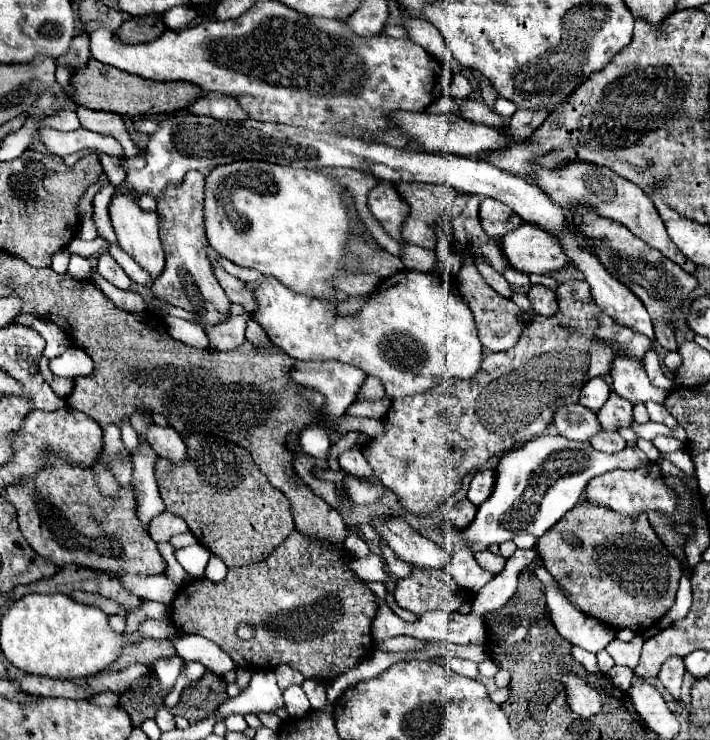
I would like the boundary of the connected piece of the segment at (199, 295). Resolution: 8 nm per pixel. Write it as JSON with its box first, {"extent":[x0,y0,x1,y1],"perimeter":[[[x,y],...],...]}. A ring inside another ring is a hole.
{"extent":[152,172,230,330],"perimeter":[[[188,172],[180,186],[168,188],[164,198],[158,202],[160,216],[160,238],[166,252],[166,268],[152,284],[152,296],[168,304],[180,306],[192,312],[204,330],[218,322],[230,318],[230,300],[214,278],[212,266],[206,258],[206,234],[202,220],[202,202],[204,202],[204,176],[200,172]]]}

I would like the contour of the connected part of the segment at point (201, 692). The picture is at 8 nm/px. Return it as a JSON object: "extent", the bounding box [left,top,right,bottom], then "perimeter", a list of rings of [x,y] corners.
{"extent":[172,672,226,724],"perimeter":[[[206,672],[190,690],[182,692],[178,706],[172,708],[172,714],[180,714],[190,724],[196,724],[226,700],[226,682],[212,672]]]}

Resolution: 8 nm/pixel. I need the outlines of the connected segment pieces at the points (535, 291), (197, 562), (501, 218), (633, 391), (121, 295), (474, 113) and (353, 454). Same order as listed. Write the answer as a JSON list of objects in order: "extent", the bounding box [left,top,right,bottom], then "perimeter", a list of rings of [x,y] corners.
[{"extent":[528,286,558,318],"perimeter":[[[532,286],[528,292],[528,300],[532,304],[534,314],[552,318],[552,314],[556,314],[558,310],[558,302],[556,302],[556,294],[550,288],[544,286]]]},{"extent":[176,544,210,578],"perimeter":[[[194,544],[188,548],[176,550],[176,560],[192,578],[204,576],[204,568],[208,564],[208,558],[210,558],[210,552],[202,544]]]},{"extent":[480,198,522,238],"perimeter":[[[484,198],[480,204],[480,222],[482,222],[484,232],[490,238],[496,238],[496,236],[504,236],[512,232],[514,228],[518,228],[522,220],[500,200]]]},{"extent":[610,354,668,404],"perimeter":[[[626,354],[614,356],[610,378],[612,378],[612,390],[622,398],[630,400],[632,404],[650,402],[650,400],[656,404],[664,404],[668,396],[666,390],[650,384],[650,380],[646,378],[644,364]]]},{"extent":[92,272,146,312],"perimeter":[[[98,272],[92,274],[92,284],[98,286],[98,290],[108,298],[112,300],[116,306],[120,306],[122,310],[128,310],[128,312],[144,312],[146,310],[146,302],[142,300],[140,294],[134,294],[130,290],[118,290],[116,286],[112,286],[110,282],[106,282]]]},{"extent":[458,98,502,126],"perimeter":[[[472,98],[464,100],[458,114],[460,114],[460,118],[464,118],[468,122],[484,122],[486,126],[502,126],[502,118],[492,108],[488,108],[482,102],[476,102]]]},{"extent":[338,446,374,480],"perimeter":[[[352,446],[352,448],[346,450],[346,452],[342,452],[340,458],[338,458],[338,462],[340,462],[340,468],[342,468],[346,474],[350,474],[350,476],[364,478],[364,480],[374,478],[372,466],[368,466],[368,460],[362,456],[360,448],[356,448],[356,446]]]}]

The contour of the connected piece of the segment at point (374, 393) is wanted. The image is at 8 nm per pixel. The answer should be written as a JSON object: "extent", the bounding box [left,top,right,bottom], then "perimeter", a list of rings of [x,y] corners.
{"extent":[358,376,384,400],"perimeter":[[[368,376],[366,382],[362,384],[362,390],[360,390],[358,400],[360,400],[360,398],[378,398],[378,396],[382,398],[382,394],[384,394],[384,384],[382,384],[382,380],[376,378],[376,376]]]}

